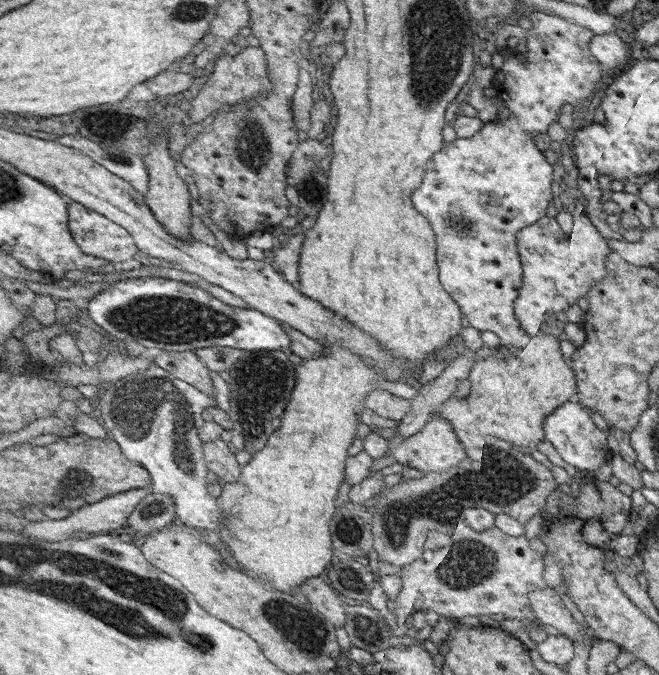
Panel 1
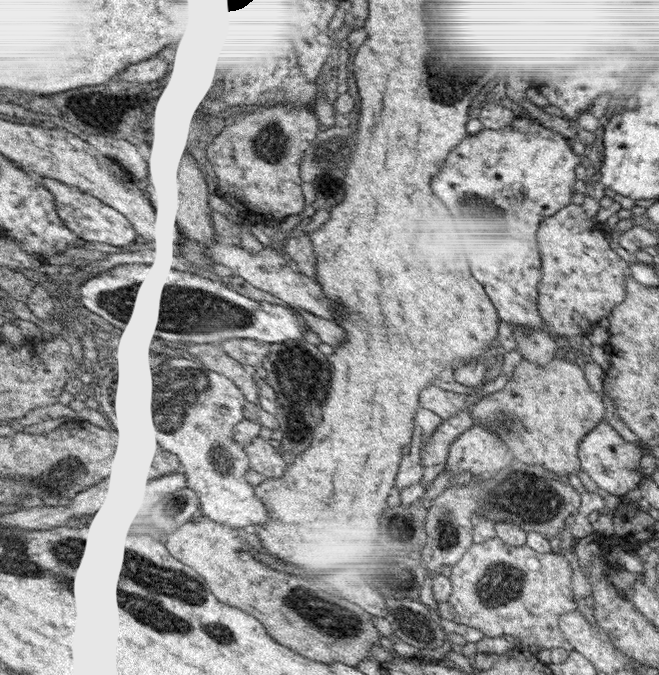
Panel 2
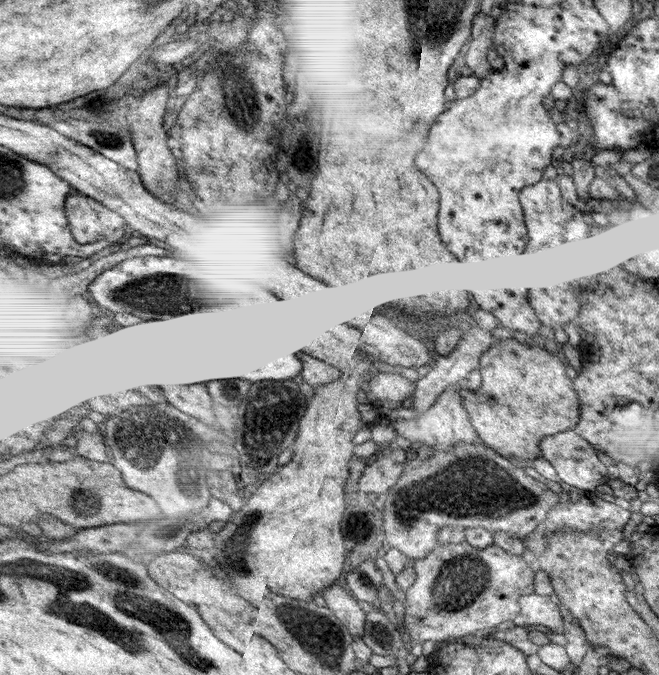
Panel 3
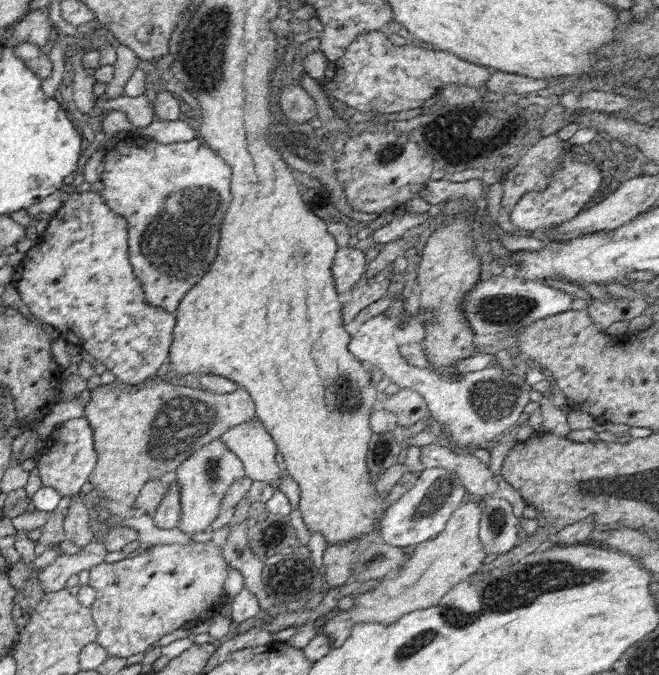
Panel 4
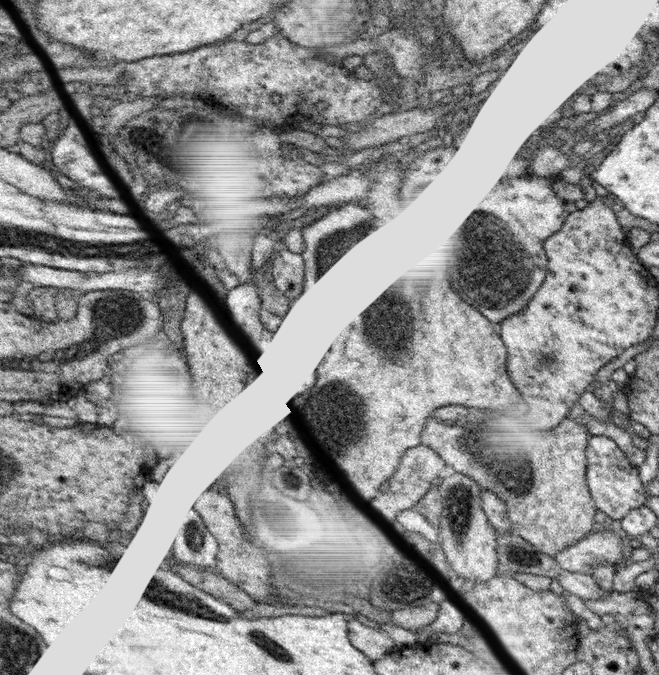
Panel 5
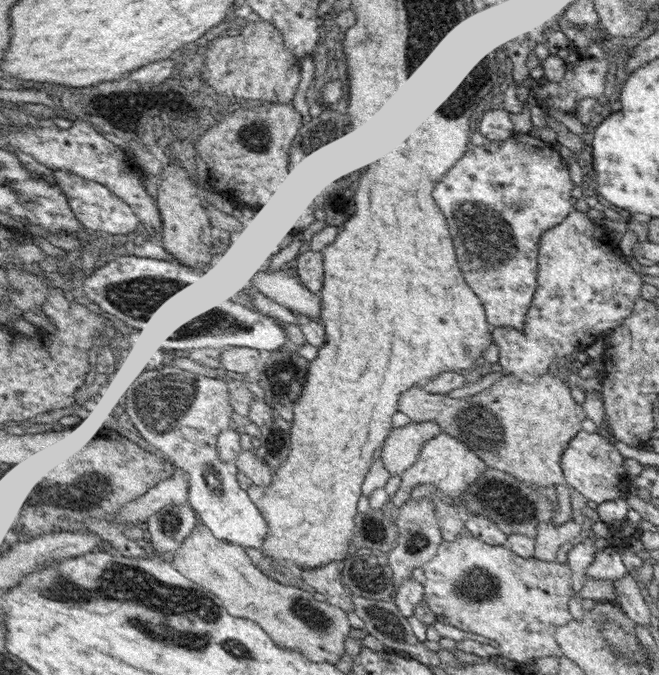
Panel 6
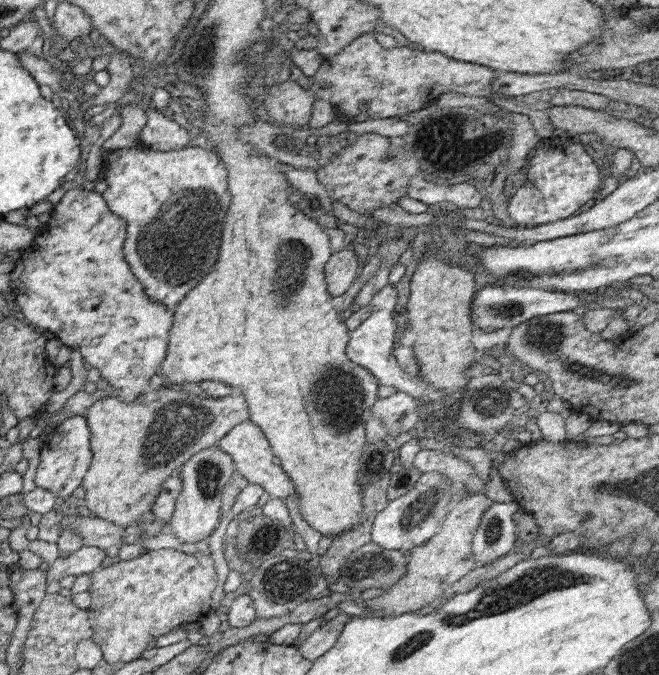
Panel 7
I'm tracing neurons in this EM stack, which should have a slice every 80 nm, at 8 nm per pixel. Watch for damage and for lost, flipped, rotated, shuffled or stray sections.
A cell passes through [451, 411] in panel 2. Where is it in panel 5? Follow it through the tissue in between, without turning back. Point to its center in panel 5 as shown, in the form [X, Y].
[540, 472]

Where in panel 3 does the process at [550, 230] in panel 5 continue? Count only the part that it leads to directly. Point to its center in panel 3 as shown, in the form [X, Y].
[484, 150]

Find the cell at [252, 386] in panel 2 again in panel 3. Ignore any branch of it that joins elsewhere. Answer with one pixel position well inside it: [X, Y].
[194, 399]

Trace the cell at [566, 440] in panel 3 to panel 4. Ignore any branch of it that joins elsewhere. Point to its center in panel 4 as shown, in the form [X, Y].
[69, 457]

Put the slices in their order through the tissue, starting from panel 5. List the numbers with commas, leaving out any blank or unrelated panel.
5, 7, 4, 6, 2, 1, 3

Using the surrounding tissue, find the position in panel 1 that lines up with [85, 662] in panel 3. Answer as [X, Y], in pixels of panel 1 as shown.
[77, 642]

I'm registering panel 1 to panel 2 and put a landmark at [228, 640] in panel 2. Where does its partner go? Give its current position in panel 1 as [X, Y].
[218, 652]

